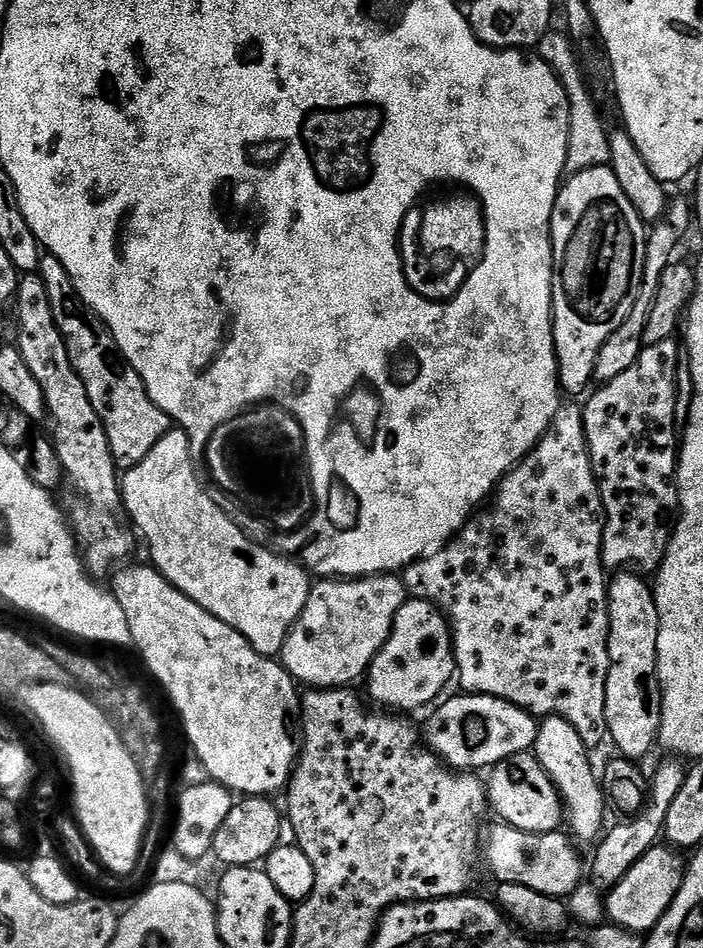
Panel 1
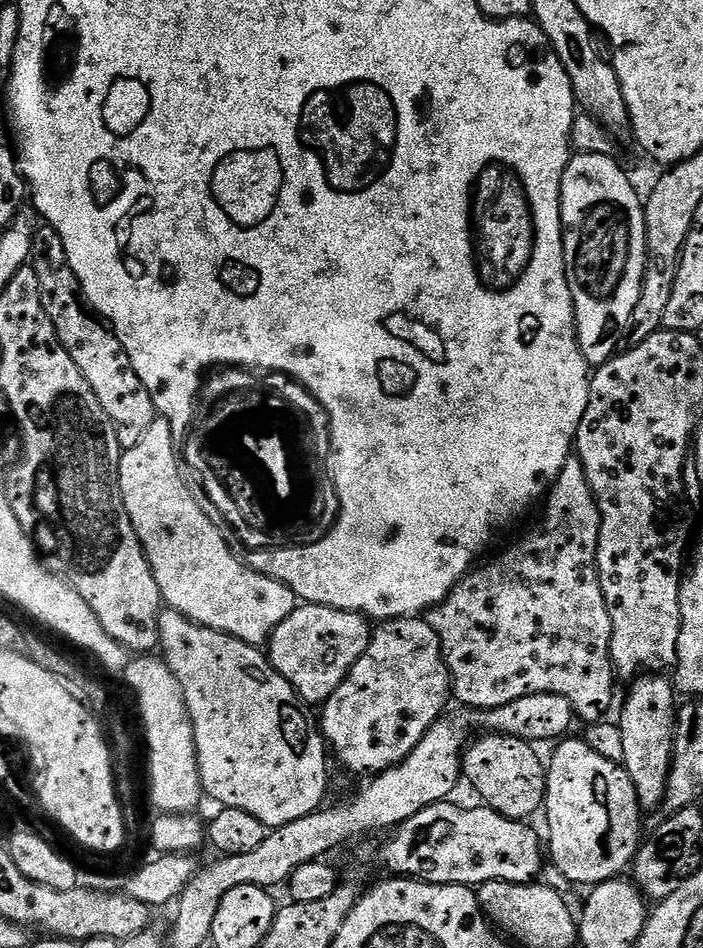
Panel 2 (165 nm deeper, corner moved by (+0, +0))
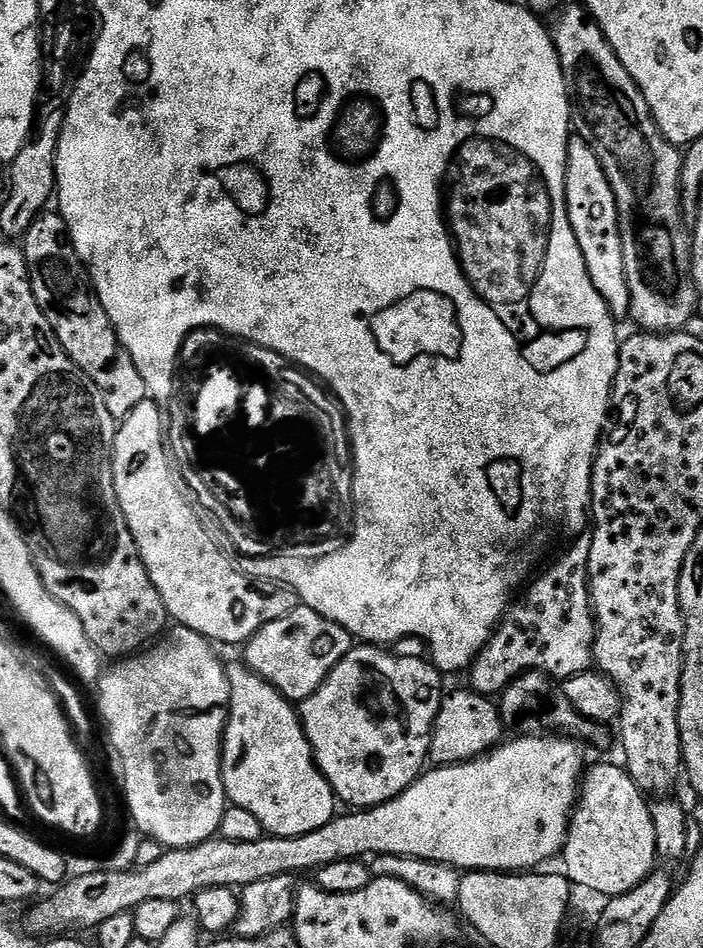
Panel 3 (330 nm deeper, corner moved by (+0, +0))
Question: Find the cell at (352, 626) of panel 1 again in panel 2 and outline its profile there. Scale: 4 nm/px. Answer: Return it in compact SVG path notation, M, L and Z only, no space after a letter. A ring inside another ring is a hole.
M301 603L276 627L266 645L272 665L309 706L323 705L342 686L346 674L362 658L372 640L373 629L359 612L334 610L321 604Z

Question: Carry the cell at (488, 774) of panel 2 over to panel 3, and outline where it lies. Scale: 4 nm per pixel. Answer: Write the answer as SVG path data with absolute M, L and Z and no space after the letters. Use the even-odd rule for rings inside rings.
M449 691L440 701L440 709L432 724L432 741L428 751L428 760L436 766L462 764L485 755L501 743L500 735L506 731L506 725L500 718L499 707L489 697L478 692Z

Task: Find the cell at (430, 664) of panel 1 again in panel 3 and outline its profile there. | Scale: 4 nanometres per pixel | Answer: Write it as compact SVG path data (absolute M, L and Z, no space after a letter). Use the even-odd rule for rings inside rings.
M361 643L353 646L342 662L328 672L322 686L310 698L299 701L300 723L312 747L312 756L341 805L349 804L347 807L352 810L377 808L420 779L423 764L428 760L432 724L446 692L440 679L440 669L427 659L396 656L387 647Z

